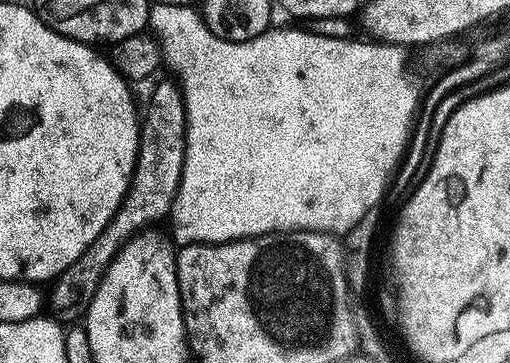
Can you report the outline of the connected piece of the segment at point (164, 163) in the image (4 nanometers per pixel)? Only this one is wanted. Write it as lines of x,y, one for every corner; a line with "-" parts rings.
174,79
163,80
151,92
151,101
145,104
145,117
139,134
139,162
135,165
135,178
126,199
119,205
119,213
109,226
100,229
93,246
73,262
73,266
62,269
57,277
57,285
67,304
90,304
97,290
103,271
128,241
137,234
148,231
150,224
159,224
171,215
171,207
181,186
181,170
185,162
187,145
187,110
182,87

